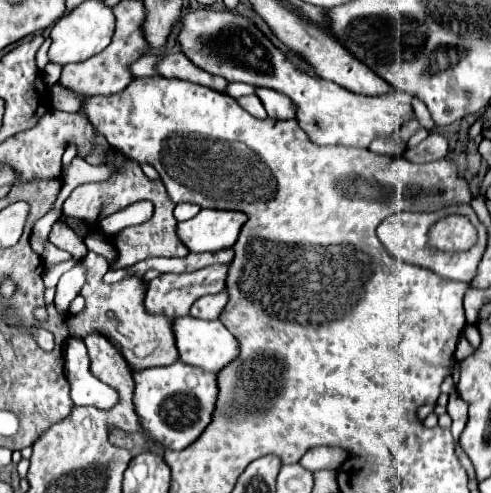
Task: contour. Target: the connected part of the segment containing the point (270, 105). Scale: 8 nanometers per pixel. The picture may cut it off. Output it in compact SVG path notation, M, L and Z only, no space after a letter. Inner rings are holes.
M255 87L255 93L263 101L269 117L277 117L277 119L293 119L295 117L295 105L291 103L291 99L287 95L267 89L267 87Z

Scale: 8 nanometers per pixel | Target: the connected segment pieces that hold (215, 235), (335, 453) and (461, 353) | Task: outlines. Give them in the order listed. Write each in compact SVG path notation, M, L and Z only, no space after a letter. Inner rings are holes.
M201 209L195 217L177 223L177 237L191 253L215 253L233 247L245 215L239 211Z
M320 446L318 449L309 449L301 463L309 471L319 471L319 469L337 469L345 459L348 453L343 449L336 447Z
M462 331L457 342L455 358L458 361L463 361L467 357L469 357L469 355L472 355L474 352L475 352L475 349L471 347L471 345L469 344L469 342L466 340L464 336L464 332Z

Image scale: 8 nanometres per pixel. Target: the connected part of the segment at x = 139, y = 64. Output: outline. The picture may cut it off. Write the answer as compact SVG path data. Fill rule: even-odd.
M145 55L141 57L139 61L135 61L131 65L131 73L135 77L153 77L153 75L159 75L157 73L157 63L163 59L163 55Z

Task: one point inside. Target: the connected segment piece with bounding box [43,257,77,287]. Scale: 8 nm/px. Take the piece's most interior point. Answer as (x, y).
(52, 275)

